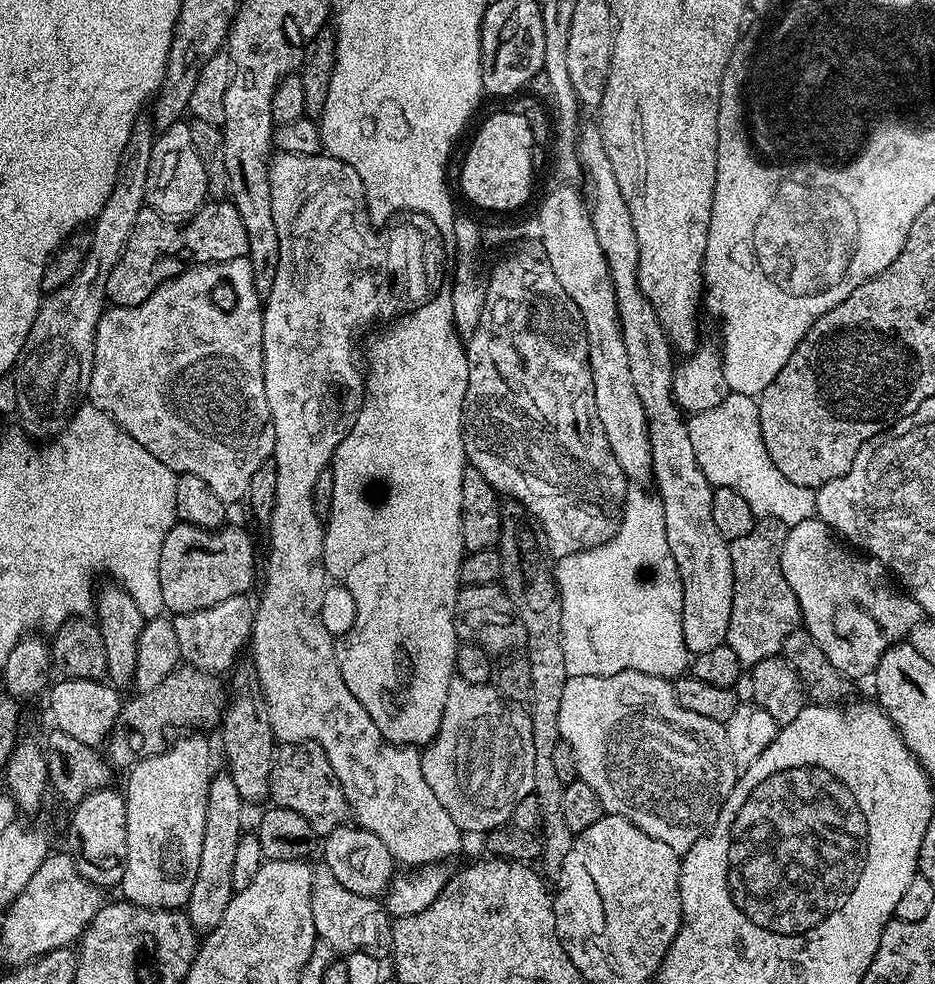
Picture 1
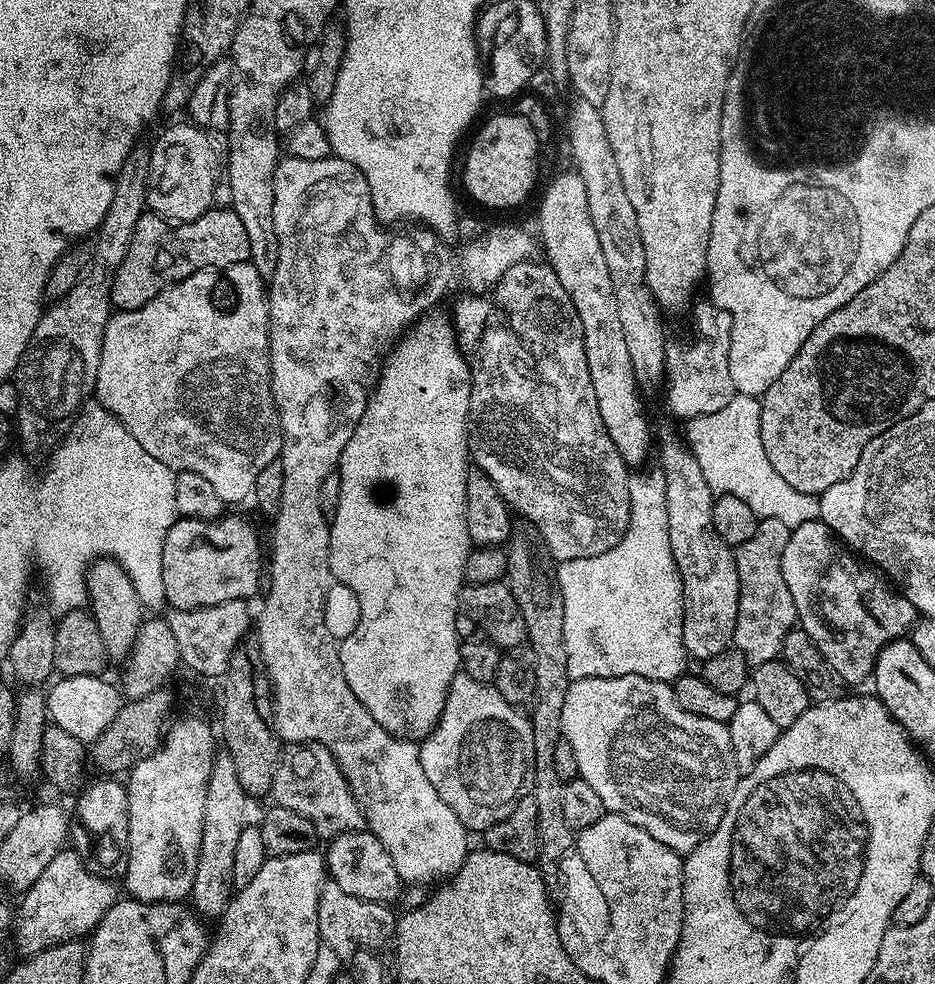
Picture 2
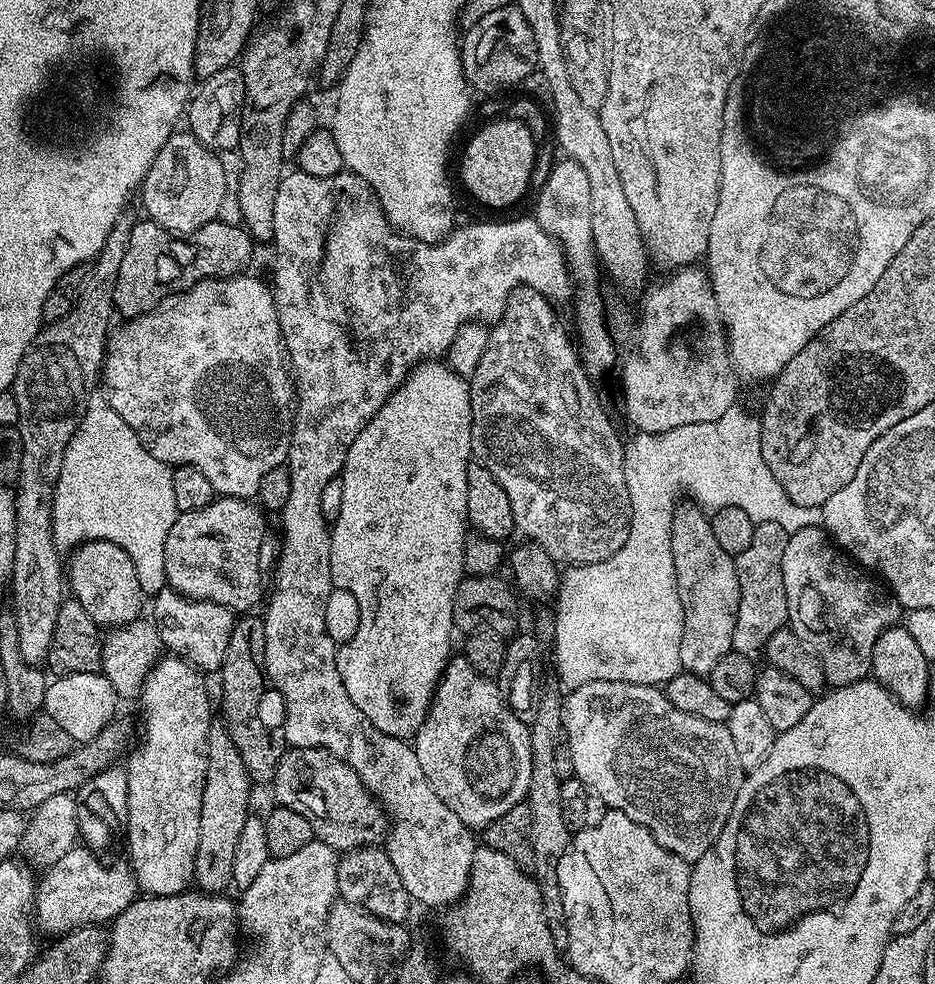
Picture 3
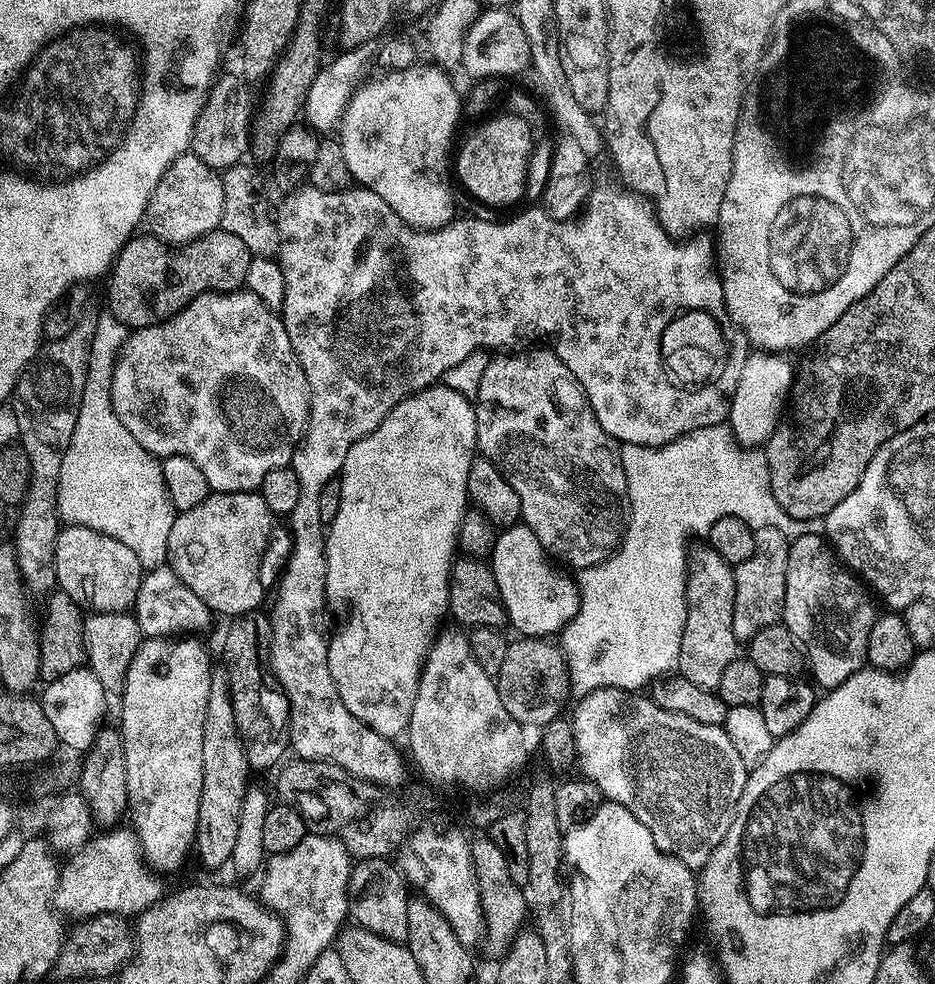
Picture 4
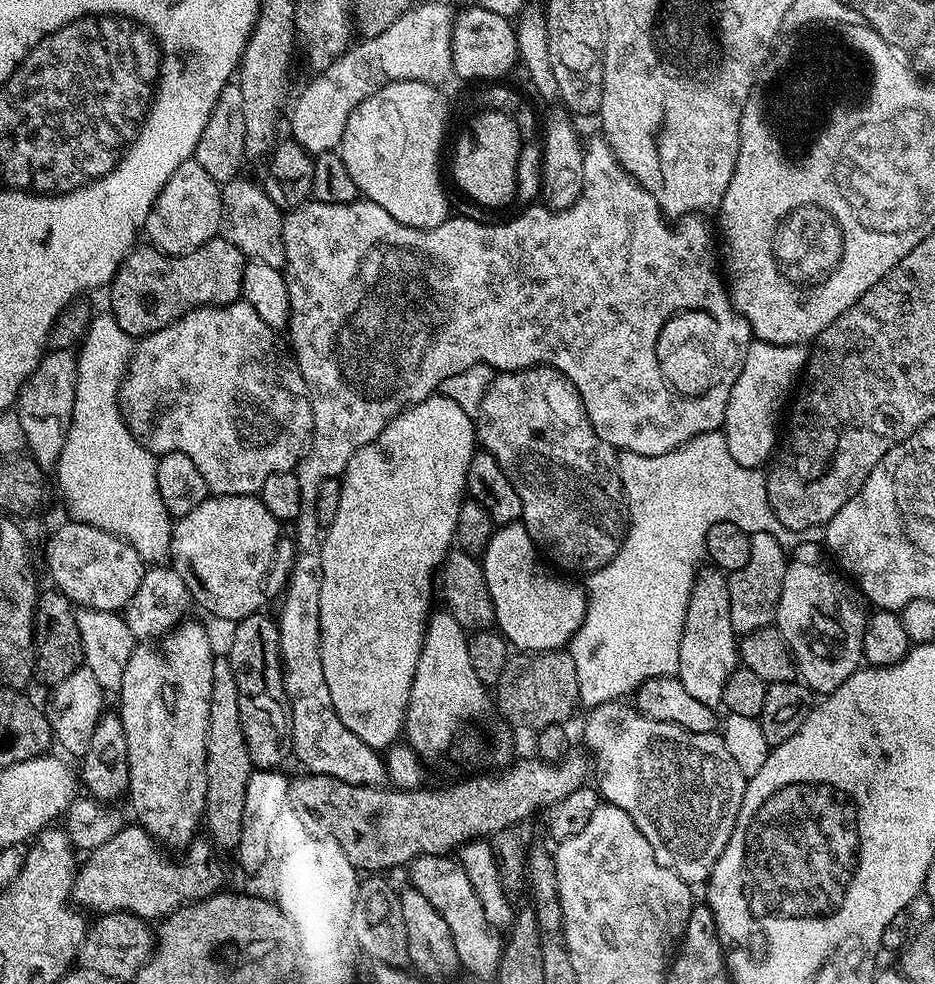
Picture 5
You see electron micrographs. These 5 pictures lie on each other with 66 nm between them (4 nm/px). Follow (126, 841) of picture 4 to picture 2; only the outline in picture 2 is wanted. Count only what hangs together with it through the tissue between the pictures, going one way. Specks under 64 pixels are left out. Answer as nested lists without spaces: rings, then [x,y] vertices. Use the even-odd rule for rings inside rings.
[[[61,850],[38,874],[36,881],[23,893],[20,909],[14,912],[14,944],[30,957],[43,948],[53,948],[67,940],[87,937],[95,932],[106,910],[114,906],[118,893],[111,879],[94,874],[74,850]]]

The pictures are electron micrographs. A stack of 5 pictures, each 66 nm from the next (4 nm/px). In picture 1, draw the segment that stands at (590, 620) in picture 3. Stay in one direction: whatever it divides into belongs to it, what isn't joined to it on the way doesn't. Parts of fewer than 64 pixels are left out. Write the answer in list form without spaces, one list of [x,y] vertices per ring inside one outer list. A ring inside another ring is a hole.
[[[729,391],[728,397],[718,402],[714,410],[693,412],[687,422],[690,446],[694,446],[698,466],[702,466],[702,474],[706,474],[713,489],[738,490],[758,518],[773,516],[791,526],[816,516],[815,491],[790,482],[790,478],[770,462],[770,454],[762,442],[757,397]],[[629,487],[618,530],[605,544],[555,561],[556,586],[562,602],[562,654],[566,654],[569,676],[609,676],[638,670],[675,678],[689,667],[690,653],[682,634],[682,578],[676,574],[670,542],[666,542],[660,497],[644,491],[648,490]]]

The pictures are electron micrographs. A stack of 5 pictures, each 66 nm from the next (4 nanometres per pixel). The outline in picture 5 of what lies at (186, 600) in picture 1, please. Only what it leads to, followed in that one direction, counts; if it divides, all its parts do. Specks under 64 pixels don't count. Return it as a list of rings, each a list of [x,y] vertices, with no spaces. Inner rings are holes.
[[[209,494],[190,514],[179,517],[172,526],[170,567],[186,582],[188,593],[197,605],[213,612],[220,620],[238,622],[250,614],[261,611],[264,604],[264,579],[272,568],[276,556],[276,543],[280,540],[281,521],[266,510],[255,495],[218,496]]]

